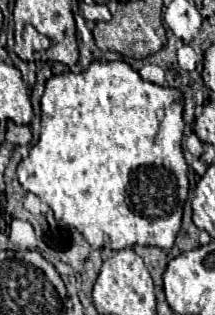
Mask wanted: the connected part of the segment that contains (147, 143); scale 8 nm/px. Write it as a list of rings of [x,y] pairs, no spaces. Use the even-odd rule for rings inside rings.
[[[94,61],[86,71],[46,81],[38,143],[18,165],[20,185],[50,205],[54,217],[78,229],[92,249],[154,245],[170,249],[188,198],[188,164],[182,153],[184,97],[178,89],[140,79],[126,61]]]

